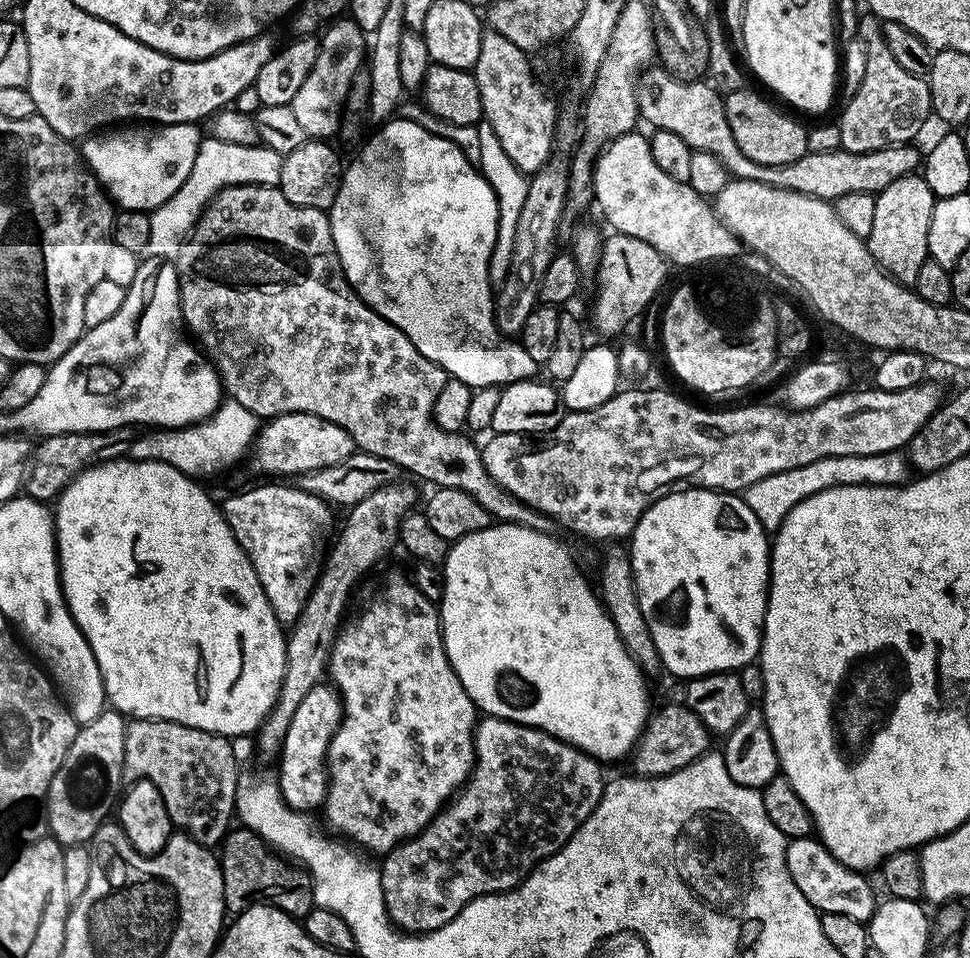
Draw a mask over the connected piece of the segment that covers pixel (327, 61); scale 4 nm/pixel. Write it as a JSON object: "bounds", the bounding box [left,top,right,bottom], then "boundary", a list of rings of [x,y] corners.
{"bounds":[291,18,366,138],"boundary":[[[350,18],[329,23],[323,32],[324,37],[321,35],[318,40],[320,49],[318,58],[314,58],[314,70],[306,74],[306,82],[302,82],[291,103],[294,118],[298,118],[298,126],[302,126],[308,138],[332,138],[339,133],[346,94],[350,94],[354,78],[366,64],[366,33]]]}

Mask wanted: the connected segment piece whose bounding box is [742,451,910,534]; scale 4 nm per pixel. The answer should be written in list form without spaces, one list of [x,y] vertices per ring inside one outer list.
[[[903,451],[886,454],[866,454],[865,456],[835,456],[834,458],[818,458],[818,462],[810,462],[806,466],[798,466],[794,470],[782,470],[782,474],[770,474],[770,478],[762,478],[744,489],[742,499],[750,510],[754,510],[754,518],[763,526],[764,531],[772,534],[780,527],[780,523],[810,494],[818,494],[822,490],[830,490],[834,486],[890,486],[903,485],[910,476],[910,465]]]

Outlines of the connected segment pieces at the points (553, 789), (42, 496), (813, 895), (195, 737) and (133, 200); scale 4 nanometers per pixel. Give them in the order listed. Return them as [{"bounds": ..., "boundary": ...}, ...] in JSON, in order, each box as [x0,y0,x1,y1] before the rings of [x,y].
[{"bounds":[379,715,606,934],"boundary":[[[485,715],[477,723],[474,739],[476,742],[476,764],[472,768],[472,775],[468,777],[468,783],[420,831],[419,836],[411,836],[403,844],[391,848],[383,857],[384,864],[379,865],[382,894],[386,902],[388,916],[402,932],[409,934],[433,932],[446,926],[446,922],[450,922],[469,902],[476,900],[479,896],[493,896],[495,892],[509,892],[511,888],[517,888],[541,862],[553,856],[579,830],[580,823],[595,810],[604,793],[606,775],[604,776],[603,770],[600,769],[603,768],[601,761],[594,759],[593,756],[588,756],[573,744],[567,744],[546,734],[541,728],[531,728],[525,724],[515,724],[509,720],[500,720],[496,716]]]},{"bounds":[23,428,134,502],"boundary":[[[116,428],[106,432],[67,432],[64,435],[52,435],[41,439],[35,445],[28,465],[23,491],[31,500],[41,502],[55,501],[64,487],[80,472],[90,466],[107,460],[118,460],[128,456],[128,447],[134,439],[133,431],[127,428]]]},{"bounds":[786,836,878,922],"boundary":[[[803,836],[797,840],[788,840],[786,850],[786,866],[790,870],[790,878],[794,878],[794,886],[802,890],[806,899],[816,907],[817,912],[833,912],[834,914],[846,914],[855,920],[868,922],[875,913],[878,905],[878,897],[872,893],[868,885],[868,876],[862,872],[855,872],[852,868],[842,866],[826,850],[819,839],[812,836]]]},{"bounds":[125,719,238,845],"boundary":[[[133,719],[126,730],[125,777],[132,782],[154,782],[154,786],[158,786],[158,794],[162,794],[173,825],[194,837],[199,844],[219,845],[233,827],[238,783],[236,760],[238,761],[238,752],[229,737],[219,736],[217,732],[198,730],[194,726],[186,726],[173,720]]]},{"bounds":[82,124,202,210],"boundary":[[[196,124],[120,126],[87,137],[82,155],[105,192],[121,209],[155,210],[186,182],[200,149],[202,133],[198,129]]]}]

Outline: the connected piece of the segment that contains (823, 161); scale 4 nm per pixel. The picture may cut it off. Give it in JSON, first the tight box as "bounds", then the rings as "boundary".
{"bounds":[636,66,922,202],"boundary":[[[653,66],[640,74],[636,93],[643,123],[652,124],[653,129],[661,128],[678,134],[686,146],[697,152],[714,154],[714,158],[718,158],[718,162],[722,162],[728,171],[729,177],[737,180],[757,180],[819,200],[835,202],[842,198],[842,194],[875,194],[886,190],[890,182],[898,182],[898,178],[913,175],[922,164],[922,152],[915,148],[915,143],[909,142],[869,152],[845,152],[841,147],[832,152],[808,151],[805,156],[798,158],[798,162],[762,166],[738,150],[738,142],[734,142],[734,134],[730,134],[730,122],[726,122],[724,96],[711,83],[703,79],[675,80],[663,66]]]}

